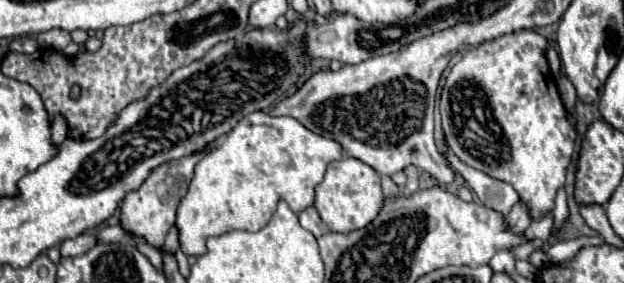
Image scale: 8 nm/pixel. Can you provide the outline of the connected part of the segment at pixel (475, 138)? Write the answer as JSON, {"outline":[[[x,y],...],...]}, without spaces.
{"outline":[[[530,29],[504,35],[496,41],[480,43],[450,69],[440,99],[442,129],[452,153],[468,167],[510,183],[522,201],[532,205],[532,219],[554,209],[554,197],[564,185],[576,143],[576,127],[560,99],[556,81],[546,61],[546,49],[546,37]]]}

